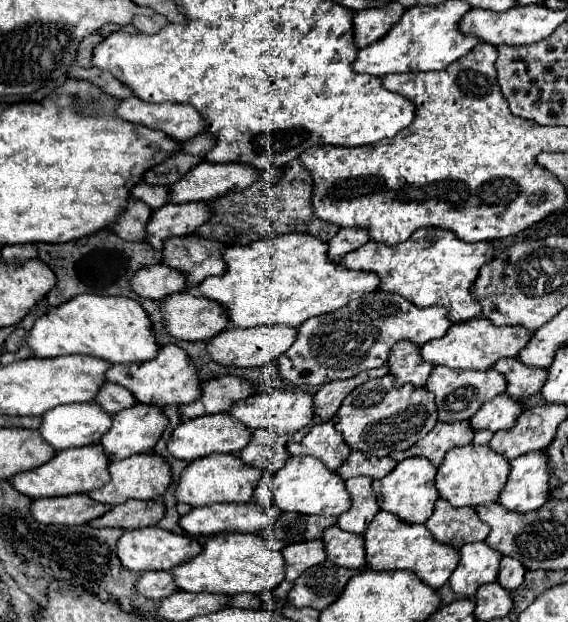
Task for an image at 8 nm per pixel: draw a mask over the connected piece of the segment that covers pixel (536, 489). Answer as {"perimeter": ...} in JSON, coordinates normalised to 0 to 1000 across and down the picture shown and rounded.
{"perimeter":[[[958,727],[919,730],[898,743],[894,772],[877,797],[877,810],[905,823],[933,823],[961,807],[968,756]]]}

